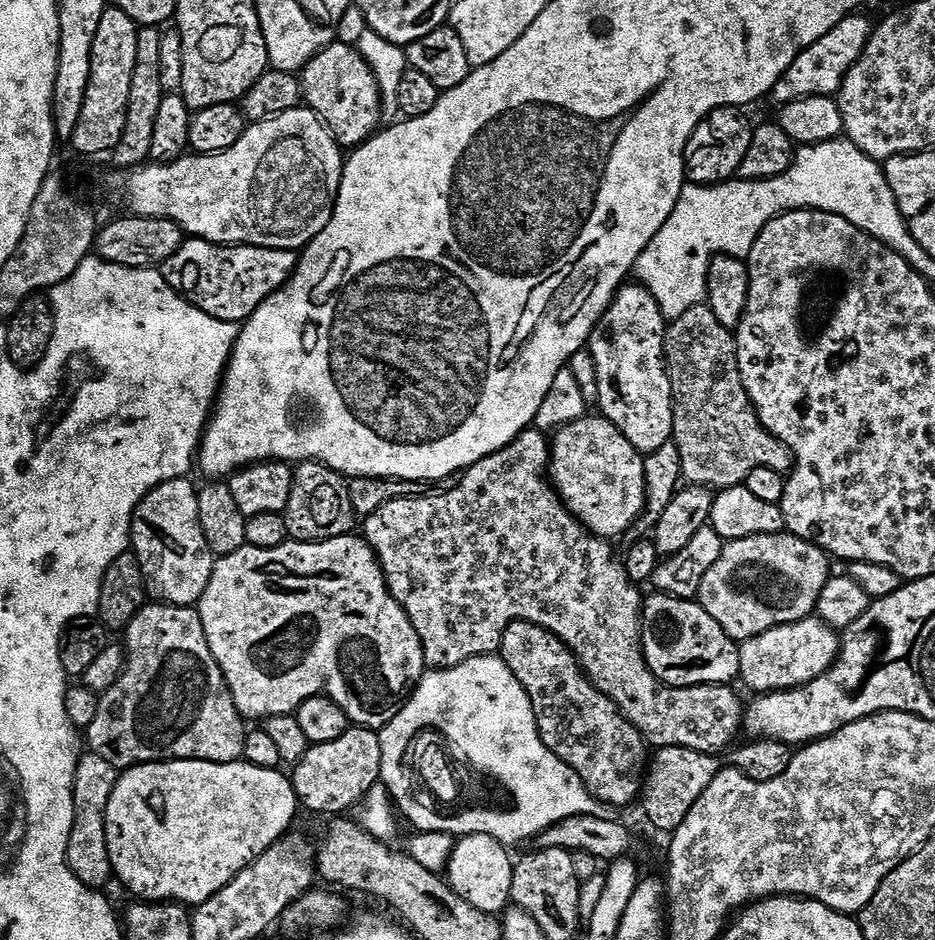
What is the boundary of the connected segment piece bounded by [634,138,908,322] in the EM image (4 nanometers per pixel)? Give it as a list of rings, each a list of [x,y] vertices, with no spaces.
[[[841,138],[797,147],[790,170],[769,180],[733,178],[725,183],[711,186],[685,183],[670,218],[638,258],[634,269],[635,279],[638,278],[644,283],[643,291],[654,298],[654,302],[662,310],[665,321],[671,322],[682,318],[686,310],[707,301],[706,274],[710,270],[713,256],[723,254],[747,258],[754,242],[774,216],[805,210],[833,212],[846,218],[846,222],[858,226],[858,230],[877,238],[908,236],[908,224],[900,213],[900,207],[890,190],[888,179],[884,177],[883,167],[862,150],[858,150],[858,146],[854,146],[852,140]]]

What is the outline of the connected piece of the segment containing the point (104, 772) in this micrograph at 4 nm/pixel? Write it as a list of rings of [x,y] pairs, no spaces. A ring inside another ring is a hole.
[[[85,751],[78,762],[72,793],[74,794],[74,826],[68,843],[68,865],[70,870],[87,888],[107,889],[108,880],[113,879],[110,850],[106,846],[106,806],[118,779],[118,769],[110,766],[106,758]]]

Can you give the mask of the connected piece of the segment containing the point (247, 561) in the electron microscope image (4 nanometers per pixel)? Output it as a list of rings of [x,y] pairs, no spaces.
[[[356,534],[311,542],[289,539],[288,543],[273,548],[245,546],[234,554],[221,556],[212,571],[210,586],[206,586],[206,594],[202,594],[198,611],[202,618],[202,626],[206,630],[206,642],[210,646],[210,654],[214,654],[226,678],[228,689],[234,698],[234,706],[248,722],[252,720],[263,722],[272,716],[291,716],[303,700],[309,700],[311,696],[326,695],[334,702],[338,702],[342,710],[346,710],[348,719],[353,725],[379,730],[385,728],[403,710],[412,689],[420,683],[426,671],[418,630],[414,630],[406,610],[402,610],[400,603],[390,594],[376,551],[368,545],[367,540]]]

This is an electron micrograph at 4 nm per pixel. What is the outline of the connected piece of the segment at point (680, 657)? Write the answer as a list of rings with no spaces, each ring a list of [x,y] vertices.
[[[653,591],[651,595],[643,597],[640,609],[640,651],[643,663],[647,664],[648,669],[658,677],[660,683],[670,688],[693,688],[703,684],[731,685],[733,683],[732,679],[735,681],[740,674],[740,644],[730,639],[726,630],[722,630],[722,626],[718,626],[718,622],[714,622],[714,618],[710,618],[710,614],[706,614],[704,607],[696,600],[683,600],[677,596],[667,596],[665,592],[658,591]]]

